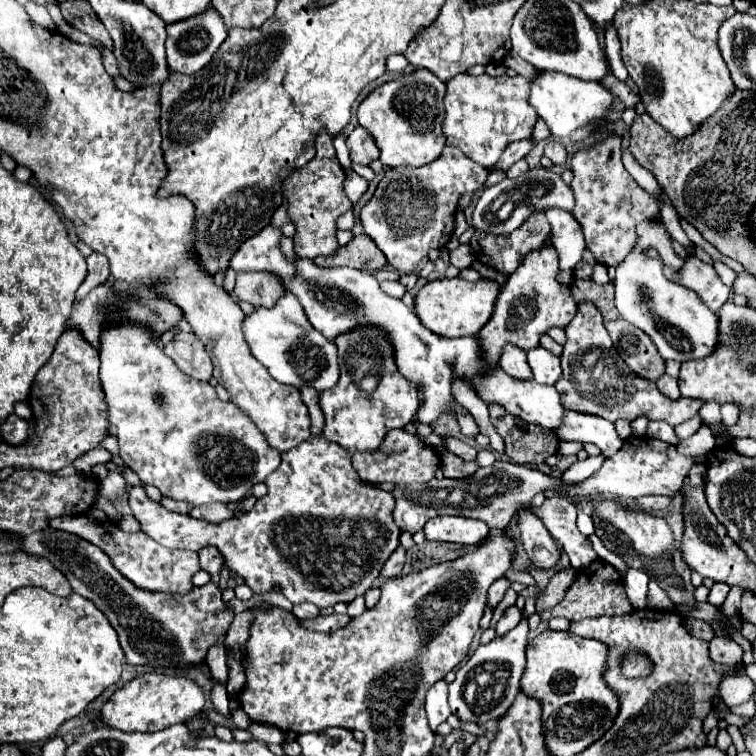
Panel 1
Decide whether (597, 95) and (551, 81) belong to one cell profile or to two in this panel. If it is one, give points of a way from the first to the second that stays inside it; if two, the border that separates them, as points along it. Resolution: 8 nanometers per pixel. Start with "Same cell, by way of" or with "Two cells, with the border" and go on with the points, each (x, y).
Same cell, by way of (574, 87)

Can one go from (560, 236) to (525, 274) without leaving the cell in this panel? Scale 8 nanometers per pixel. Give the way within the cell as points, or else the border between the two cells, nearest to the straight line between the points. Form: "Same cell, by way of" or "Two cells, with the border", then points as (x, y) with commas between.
Two cells, with the border (548, 241), (551, 241), (558, 254), (560, 268), (558, 281), (566, 285), (571, 284)

